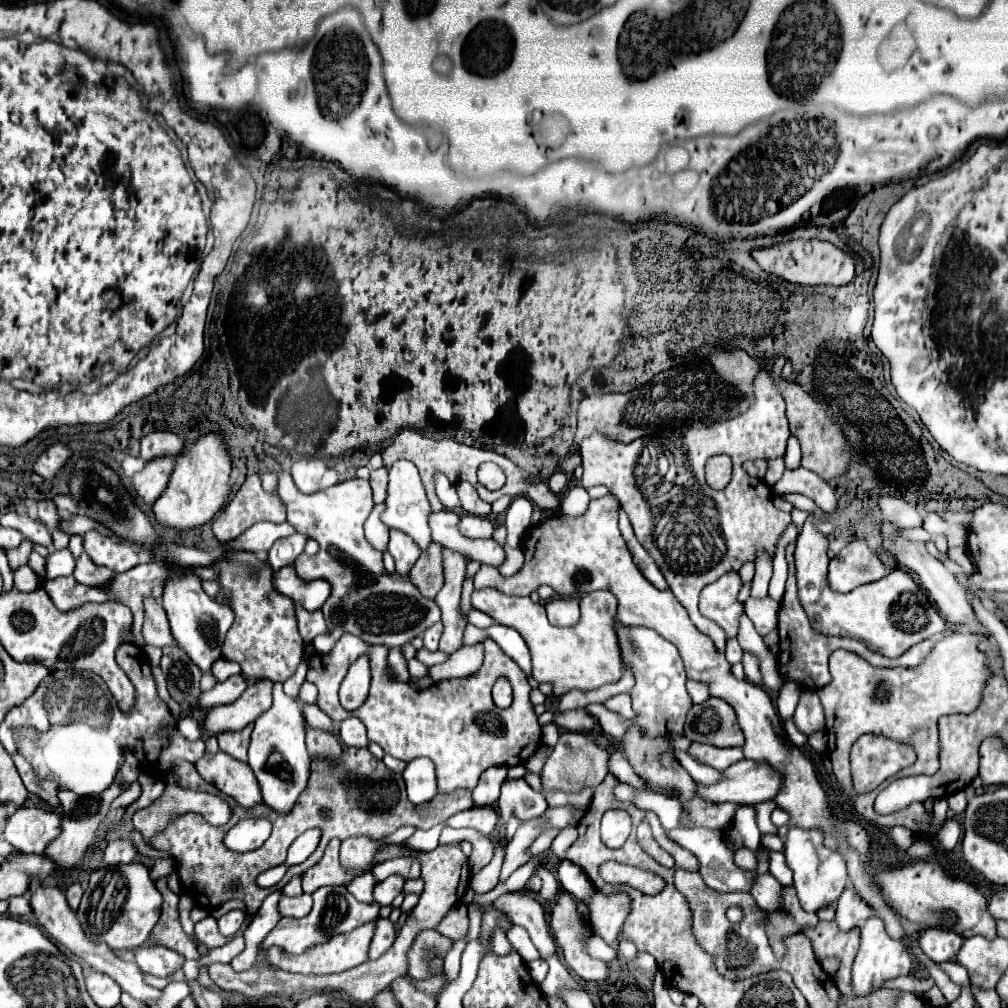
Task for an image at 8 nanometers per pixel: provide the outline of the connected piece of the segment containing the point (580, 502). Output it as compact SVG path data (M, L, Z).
M574 487L574 489L570 489L570 491L564 495L564 499L562 499L562 503L560 503L560 509L562 509L564 515L576 517L576 515L584 513L584 509L588 507L588 501L590 501L590 497L588 497L586 489L584 489L584 487Z

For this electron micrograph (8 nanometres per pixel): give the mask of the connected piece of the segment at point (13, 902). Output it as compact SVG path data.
M18 895L18 897L12 897L10 899L10 907L8 907L8 913L10 915L16 915L16 917L32 917L32 907L30 907L30 899L28 895Z

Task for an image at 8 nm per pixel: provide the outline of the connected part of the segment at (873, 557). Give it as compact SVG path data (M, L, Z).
M864 539L850 541L832 561L828 571L828 585L832 591L848 593L860 585L878 581L886 575L878 553L868 547Z

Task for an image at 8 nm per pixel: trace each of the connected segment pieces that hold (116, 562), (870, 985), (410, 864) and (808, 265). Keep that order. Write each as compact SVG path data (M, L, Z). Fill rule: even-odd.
M98 531L84 533L84 551L92 557L92 561L96 561L96 565L104 565L114 573L124 573L140 563L138 551L134 551L130 545L124 545L122 541L112 541Z
M872 915L864 927L862 927L862 939L860 939L860 949L852 965L852 987L856 995L870 995L882 981L898 977L898 975L908 975L912 971L912 951L902 939L892 939L886 933L886 925L878 915Z
M396 857L384 863L378 863L372 873L378 881L384 881L388 875L394 875L394 873L406 879L414 879L414 877L420 877L420 861L416 857Z
M794 239L780 245L752 249L752 257L764 271L778 275L786 281L812 285L812 287L814 285L844 285L854 279L854 269L856 269L856 259L852 255L832 245L830 241L818 241L818 239L812 239L810 243L802 239Z

